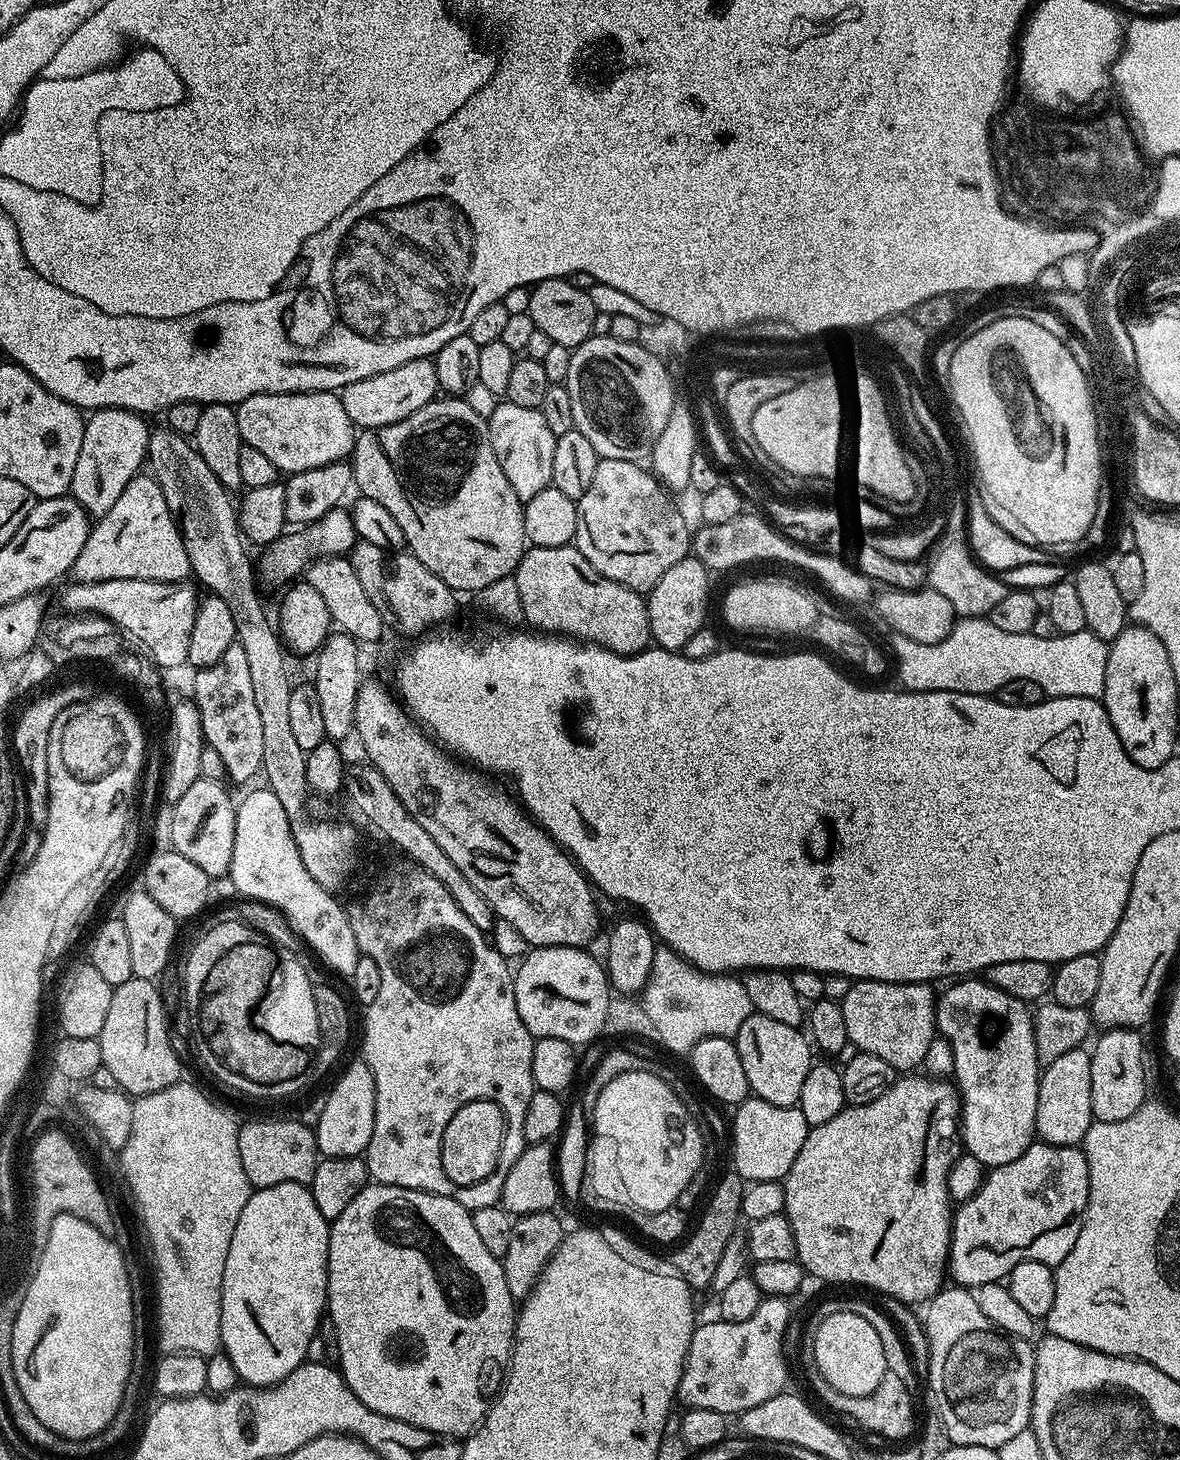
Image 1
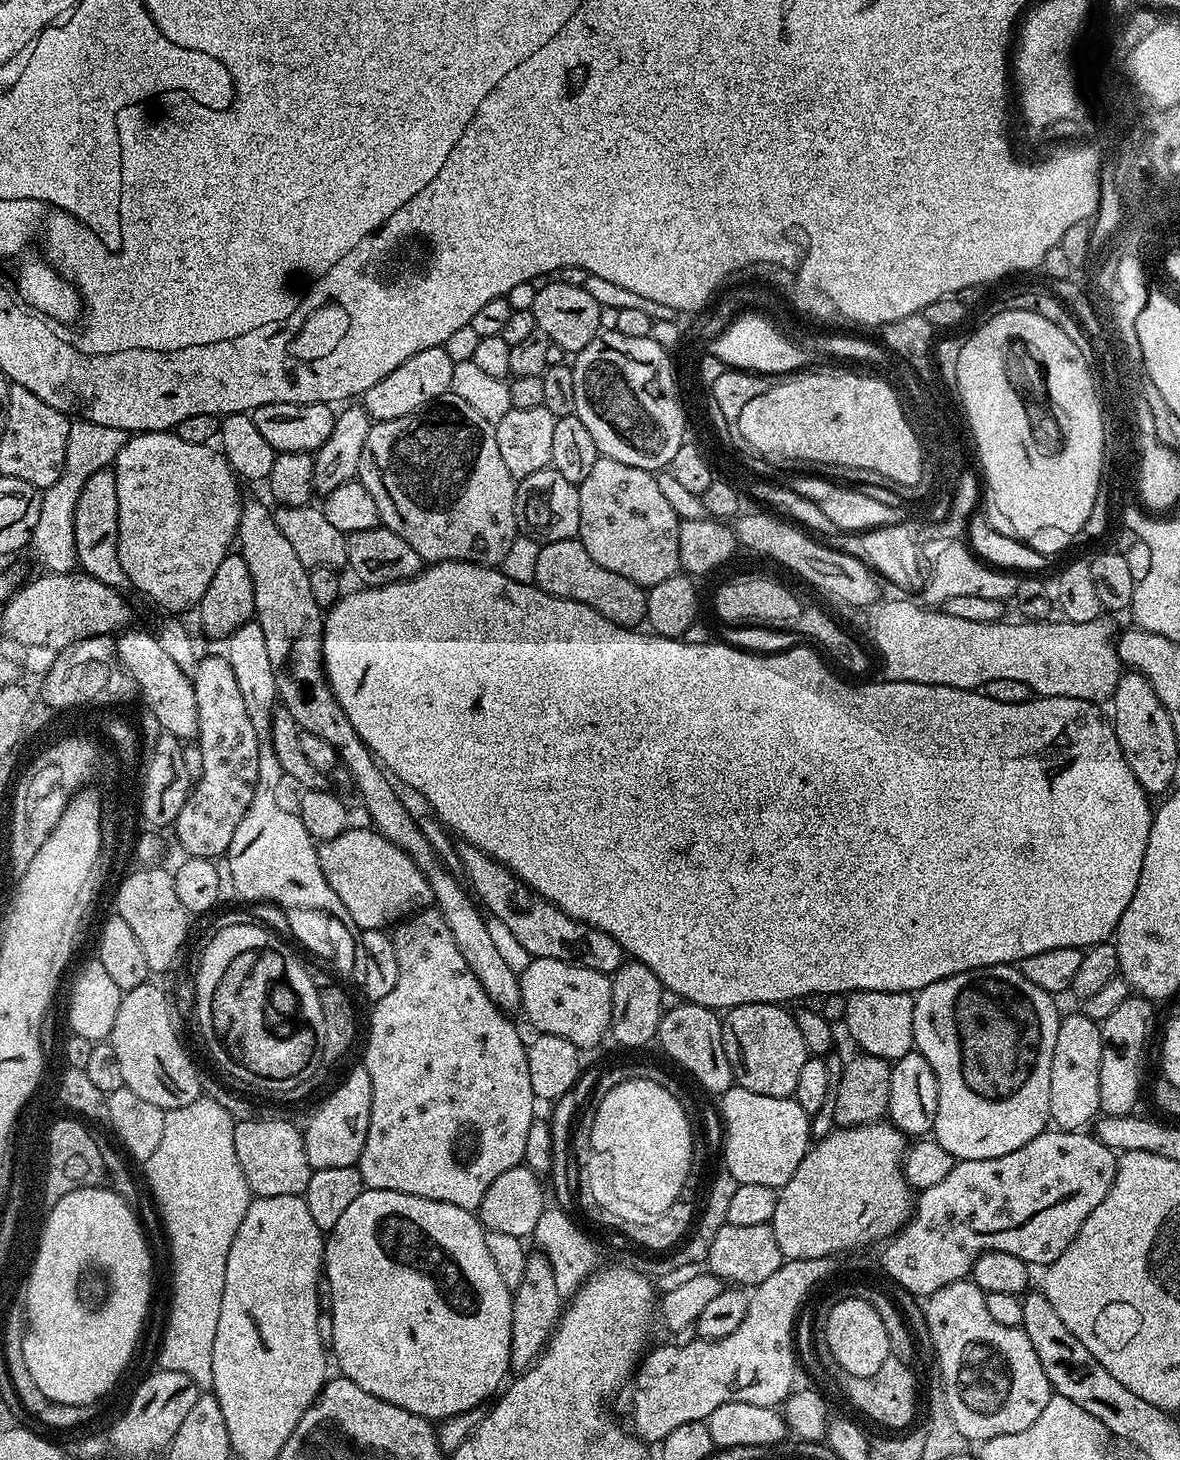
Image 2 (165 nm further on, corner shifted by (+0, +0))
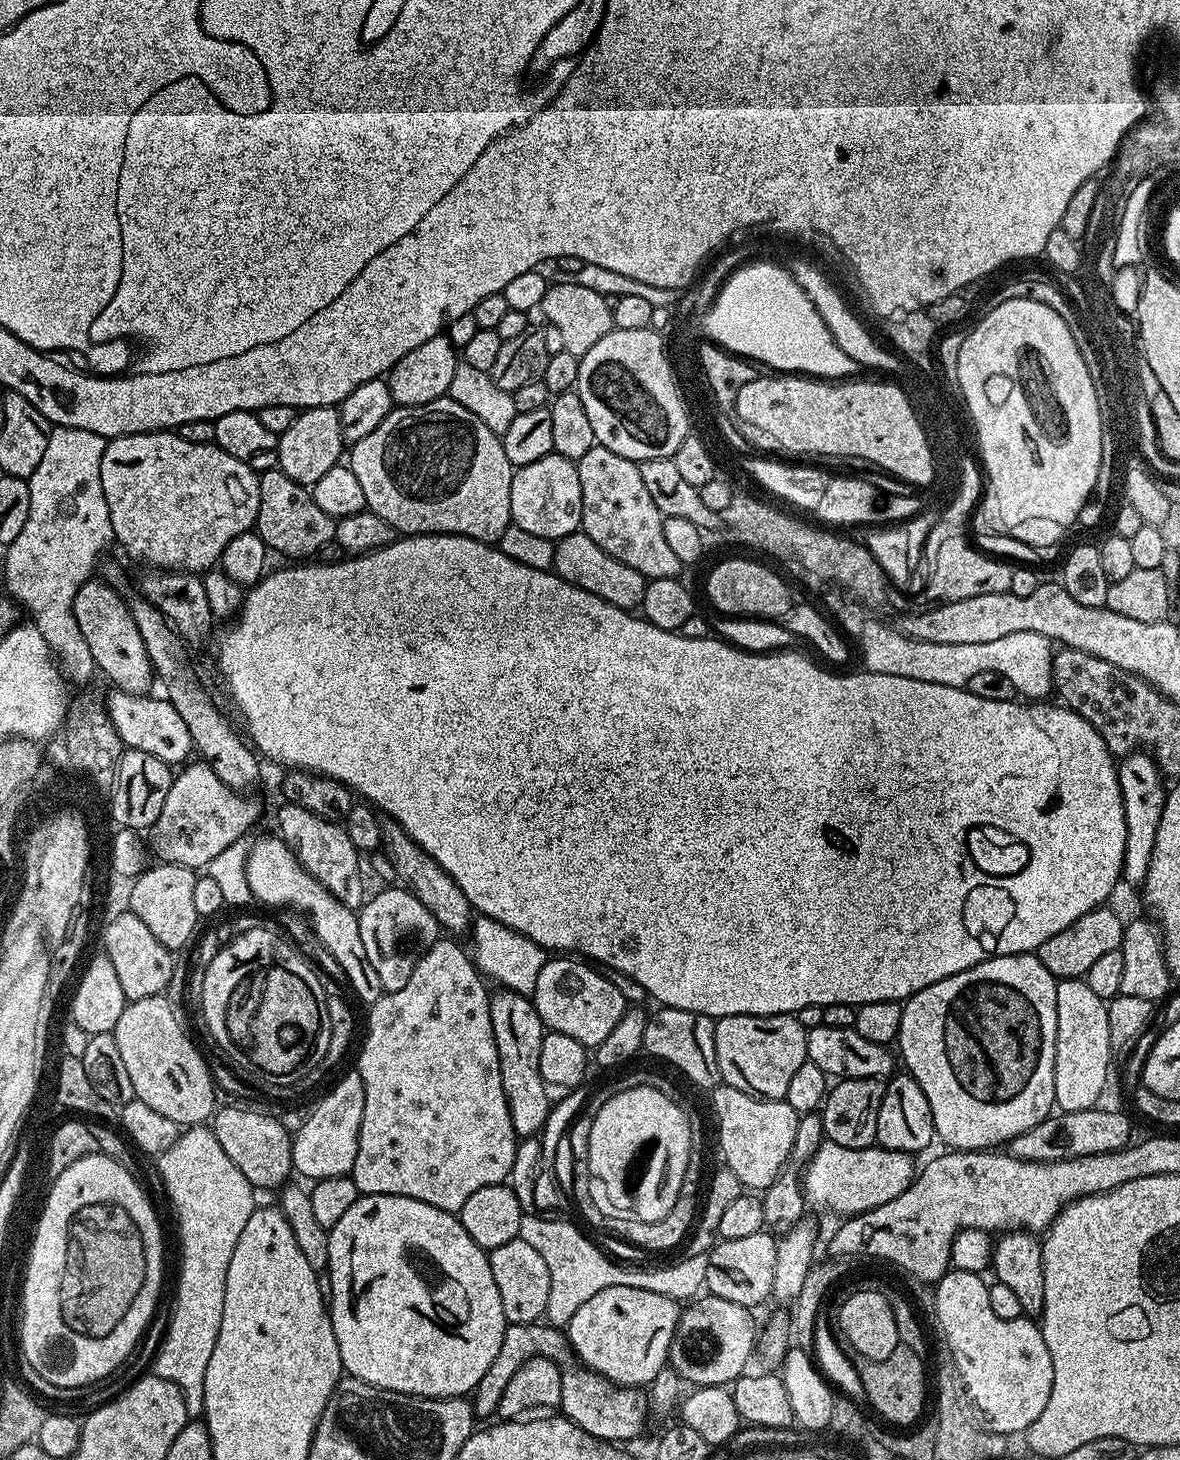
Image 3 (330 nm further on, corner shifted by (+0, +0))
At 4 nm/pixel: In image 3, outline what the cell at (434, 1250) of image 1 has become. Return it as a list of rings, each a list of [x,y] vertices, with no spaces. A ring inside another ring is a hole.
[[[361,1195],[346,1210],[346,1214],[339,1222],[328,1229],[328,1245],[330,1258],[326,1273],[330,1278],[330,1294],[332,1303],[330,1315],[334,1338],[338,1342],[338,1354],[343,1371],[353,1380],[361,1380],[370,1386],[382,1389],[383,1392],[400,1392],[404,1396],[419,1396],[442,1400],[450,1396],[467,1397],[476,1389],[482,1374],[486,1374],[490,1362],[498,1355],[498,1346],[502,1346],[502,1338],[506,1321],[502,1310],[502,1298],[498,1298],[498,1285],[494,1282],[494,1274],[490,1270],[488,1252],[466,1234],[466,1226],[462,1226],[459,1215],[438,1210],[426,1202],[418,1202],[414,1198],[405,1196],[377,1196]]]

